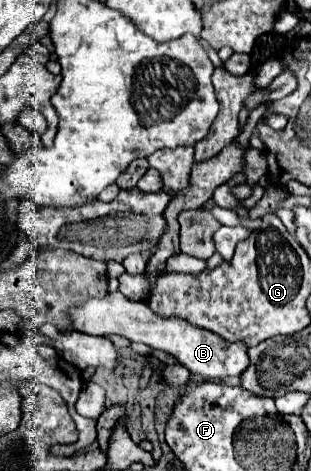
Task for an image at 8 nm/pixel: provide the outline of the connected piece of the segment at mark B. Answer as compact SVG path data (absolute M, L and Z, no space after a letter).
M115 291L103 299L89 299L77 309L71 311L71 321L77 331L89 335L111 335L119 333L129 341L145 343L151 349L161 349L177 357L177 361L187 367L193 375L201 375L203 379L223 379L223 377L241 377L243 369L247 369L247 345L243 341L225 341L223 337L199 329L185 319L179 317L159 317L149 309L147 303L131 301L123 297L123 293Z

